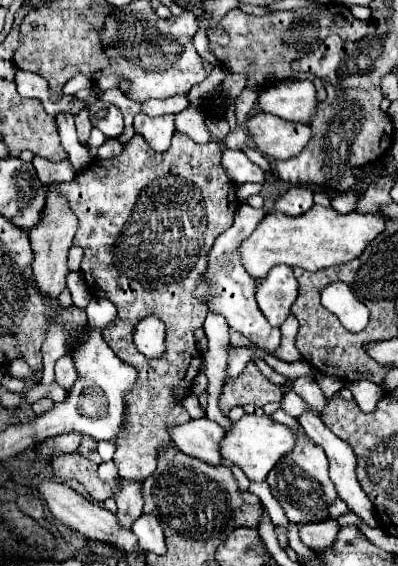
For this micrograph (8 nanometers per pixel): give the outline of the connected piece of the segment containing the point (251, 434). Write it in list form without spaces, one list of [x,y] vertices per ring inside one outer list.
[[[244,414],[238,422],[232,424],[232,428],[220,440],[222,460],[242,468],[242,472],[248,476],[250,482],[266,480],[266,474],[272,470],[272,466],[292,448],[294,448],[294,438],[290,428],[272,422],[268,416],[254,416],[254,414]]]

